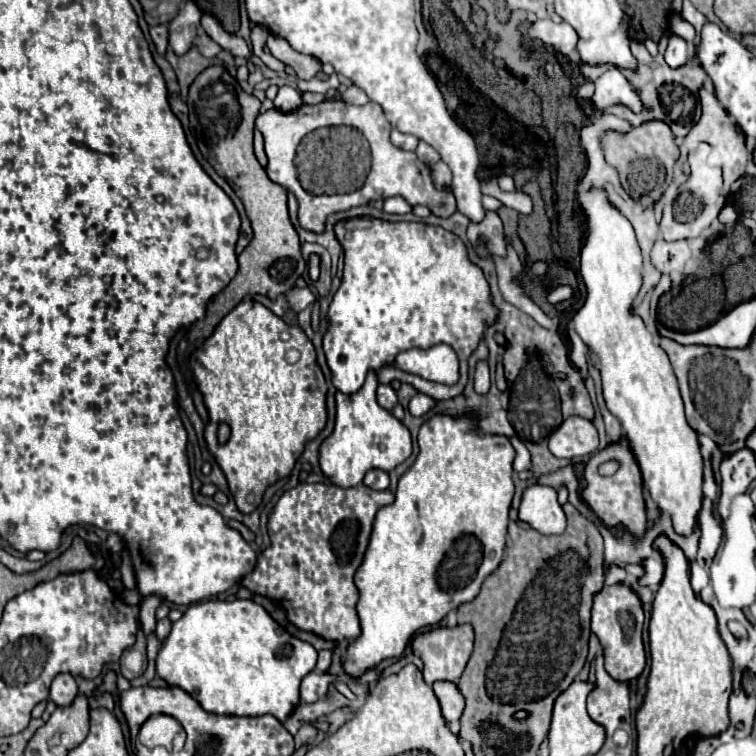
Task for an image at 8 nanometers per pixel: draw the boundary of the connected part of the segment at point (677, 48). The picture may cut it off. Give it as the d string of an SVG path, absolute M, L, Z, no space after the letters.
M672 33L668 39L668 49L666 49L664 57L666 57L666 63L670 67L684 65L688 59L688 43L682 37L678 37L676 33Z

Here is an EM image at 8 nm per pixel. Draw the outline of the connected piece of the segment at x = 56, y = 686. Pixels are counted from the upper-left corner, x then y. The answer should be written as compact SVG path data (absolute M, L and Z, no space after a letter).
M62 673L58 675L52 685L50 685L50 701L60 705L60 707L68 707L72 705L72 701L76 699L78 695L78 687L76 687L76 681L72 675L68 673Z

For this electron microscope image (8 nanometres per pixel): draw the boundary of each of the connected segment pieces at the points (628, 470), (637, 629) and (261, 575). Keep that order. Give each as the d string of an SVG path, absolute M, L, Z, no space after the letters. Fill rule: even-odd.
M616 441L610 443L606 449L596 451L590 461L586 463L586 489L582 491L582 499L592 507L592 511L606 523L606 525L622 525L630 535L634 535L636 539L640 539L646 529L648 529L648 519L646 519L646 503L644 503L644 495L642 495L642 477L640 477L640 469L634 461L634 455L628 447L628 441ZM606 459L618 459L620 461L620 469L612 475L612 477L602 477L598 473L598 465Z
M618 583L612 587L604 587L602 591L594 593L594 607L592 607L592 633L600 639L604 649L604 665L606 671L618 681L636 679L644 665L646 653L642 643L642 629L644 629L644 611L642 601L636 591L628 585Z
M300 483L298 487L286 491L276 503L270 519L268 519L268 535L272 545L258 555L258 563L252 573L240 579L242 587L254 591L258 595L270 599L282 599L286 607L286 619L302 631L310 631L328 641L342 639L358 639L360 637L360 619L356 613L356 585L354 575L364 561L364 553L372 535L372 525L378 509L382 505L390 505L394 501L394 493L374 491L366 485L356 487L338 487L332 483Z

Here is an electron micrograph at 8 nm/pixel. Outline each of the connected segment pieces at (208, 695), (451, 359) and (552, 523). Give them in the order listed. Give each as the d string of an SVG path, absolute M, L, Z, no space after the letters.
M252 599L236 601L202 601L190 605L184 615L172 625L170 635L160 647L156 673L168 683L184 689L210 713L220 715L274 715L280 723L288 719L300 703L300 681L316 667L318 653L310 643L304 643L284 631L262 605Z
M450 345L402 351L397 355L395 365L407 373L434 383L454 385L458 381L458 357Z
M536 483L524 489L518 517L542 535L560 535L566 529L566 515L558 503L556 489L548 485Z

